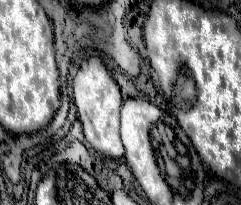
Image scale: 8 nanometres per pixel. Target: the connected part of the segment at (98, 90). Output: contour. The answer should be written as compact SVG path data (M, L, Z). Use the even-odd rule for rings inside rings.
M93 56L81 64L79 72L73 78L73 98L79 112L79 122L83 126L83 136L89 146L107 158L123 158L123 144L119 138L119 110L123 104L123 96L117 82L103 66L101 58Z

